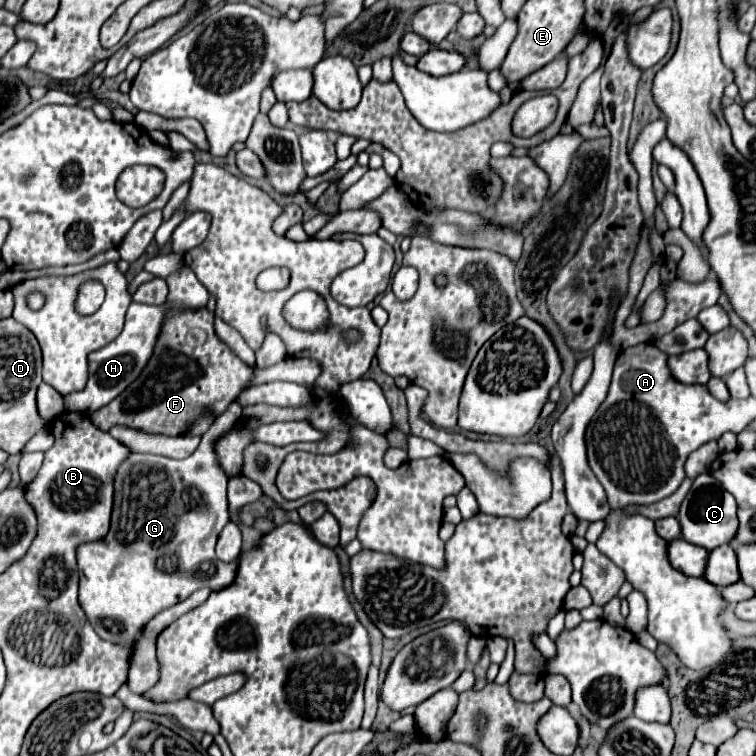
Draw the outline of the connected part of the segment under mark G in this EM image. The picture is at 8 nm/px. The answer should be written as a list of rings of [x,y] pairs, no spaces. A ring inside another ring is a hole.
[[[232,402],[228,410],[212,422],[196,452],[184,460],[130,452],[114,476],[110,532],[102,540],[84,542],[76,548],[80,576],[78,602],[94,632],[108,642],[120,644],[130,642],[134,634],[146,626],[146,634],[134,652],[130,668],[130,688],[134,692],[146,692],[160,680],[160,664],[152,642],[152,616],[162,608],[172,614],[174,610],[186,614],[206,602],[212,590],[228,586],[238,572],[240,558],[236,558],[234,564],[224,564],[214,554],[214,542],[226,522],[230,522],[226,498],[228,478],[216,456],[216,440],[232,430],[240,422],[240,416],[240,404]]]

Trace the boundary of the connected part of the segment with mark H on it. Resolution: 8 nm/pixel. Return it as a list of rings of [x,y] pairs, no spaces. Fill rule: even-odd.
[[[140,302],[130,304],[130,308],[126,312],[126,326],[122,330],[122,334],[116,340],[112,340],[110,344],[106,344],[104,348],[100,348],[88,356],[88,384],[82,392],[68,394],[64,398],[64,404],[68,410],[92,414],[92,412],[96,412],[96,408],[102,408],[104,404],[112,402],[126,386],[130,386],[138,378],[138,374],[146,366],[148,358],[152,356],[152,350],[154,350],[154,344],[156,344],[156,338],[160,332],[160,324],[164,318],[164,310],[166,310],[166,306],[148,306],[148,304],[140,304]]]

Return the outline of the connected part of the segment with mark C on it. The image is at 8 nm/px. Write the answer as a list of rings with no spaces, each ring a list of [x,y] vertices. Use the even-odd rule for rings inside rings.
[[[708,472],[700,474],[694,482],[692,488],[688,490],[688,496],[684,498],[680,506],[680,528],[682,528],[682,538],[690,544],[704,546],[706,550],[714,550],[722,544],[728,544],[738,528],[738,518],[736,518],[736,500],[730,492],[726,492],[718,480],[714,480]]]

